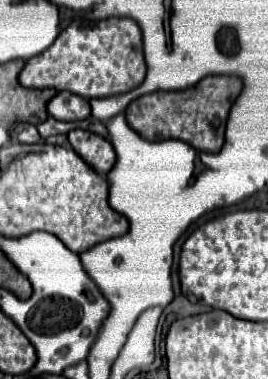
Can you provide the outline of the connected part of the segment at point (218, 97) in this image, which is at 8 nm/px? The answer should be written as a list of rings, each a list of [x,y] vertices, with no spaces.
[[[212,75],[204,77],[190,89],[184,91],[156,91],[150,95],[142,95],[132,101],[124,111],[128,125],[142,137],[150,141],[164,139],[180,139],[190,143],[194,149],[204,153],[218,153],[224,145],[224,129],[232,103],[242,91],[242,79],[232,75]]]

